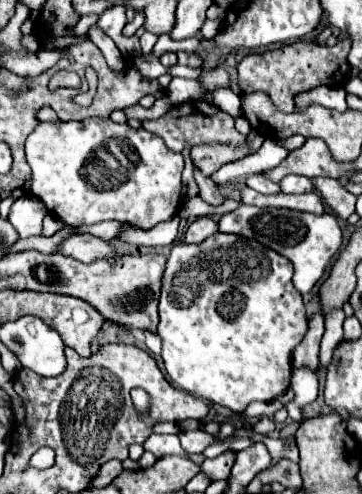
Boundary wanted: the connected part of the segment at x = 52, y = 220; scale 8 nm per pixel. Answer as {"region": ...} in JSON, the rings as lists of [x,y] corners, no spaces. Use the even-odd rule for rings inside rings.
{"region":[[[54,215],[44,217],[44,235],[54,235],[62,227],[64,227],[64,223],[58,217],[54,217]]]}

